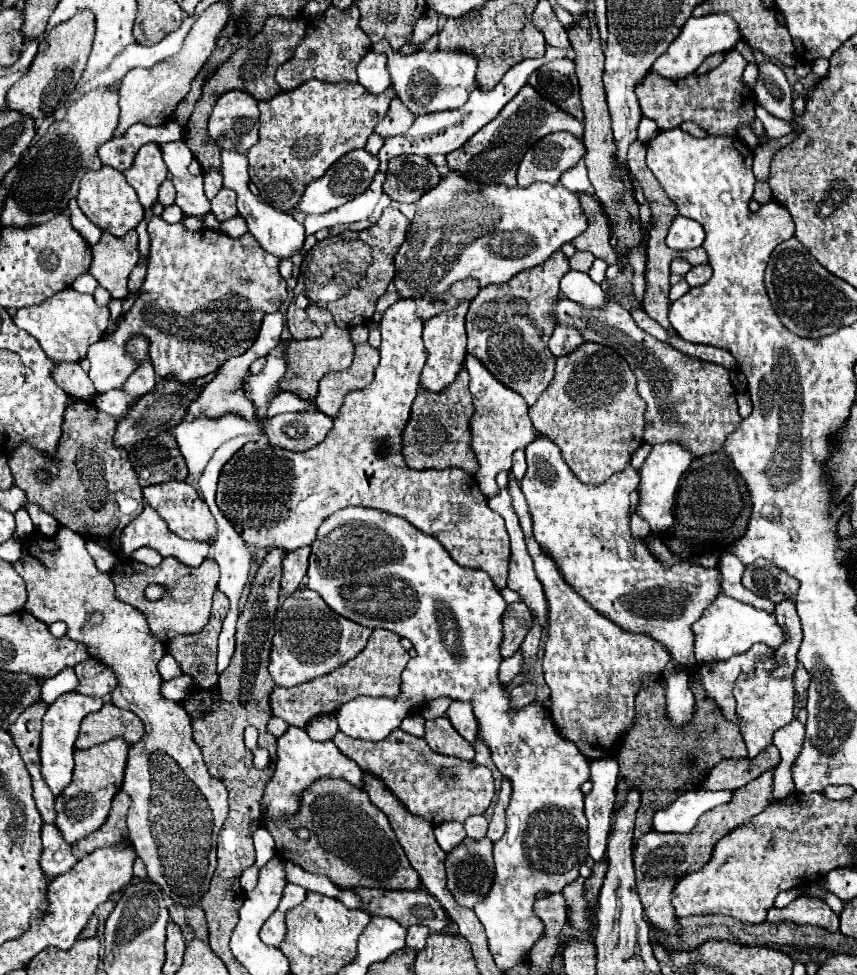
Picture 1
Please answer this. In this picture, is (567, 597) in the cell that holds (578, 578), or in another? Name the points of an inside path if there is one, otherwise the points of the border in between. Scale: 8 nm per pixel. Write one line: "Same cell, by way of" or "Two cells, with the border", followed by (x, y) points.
Two cells, with the border (547, 554), (555, 561), (557, 568), (563, 574), (563, 578), (572, 586), (572, 589), (579, 593), (603, 616)

